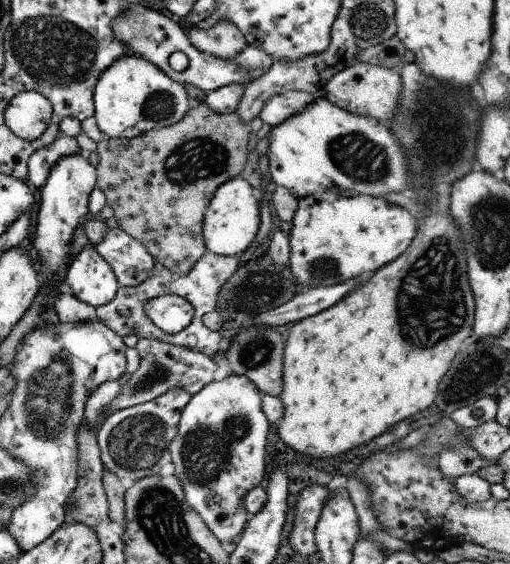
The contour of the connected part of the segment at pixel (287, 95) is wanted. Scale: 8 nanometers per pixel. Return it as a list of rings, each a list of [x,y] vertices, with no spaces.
[[[282,92],[267,101],[259,117],[266,127],[276,127],[288,121],[294,114],[304,111],[305,108],[316,101],[316,97],[317,95],[308,92]]]

